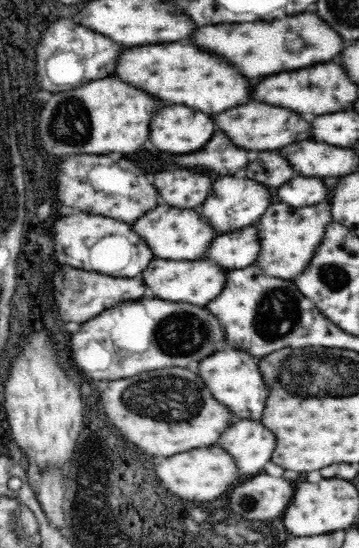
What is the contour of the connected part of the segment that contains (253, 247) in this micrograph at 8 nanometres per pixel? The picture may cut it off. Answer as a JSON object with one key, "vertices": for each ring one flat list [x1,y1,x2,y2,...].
{"vertices":[[250,225,239,231,214,237,202,260,210,261,225,271,231,271,254,265,259,252,260,243,256,240,256,227]]}

